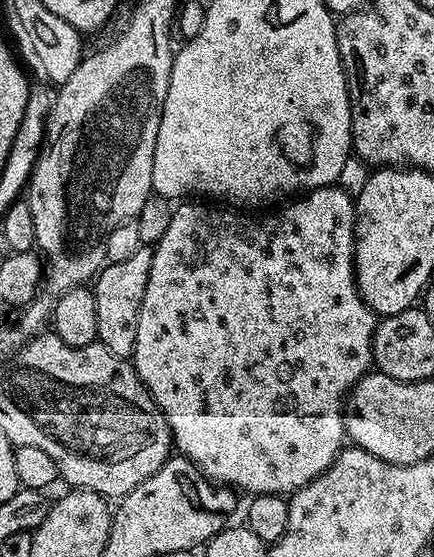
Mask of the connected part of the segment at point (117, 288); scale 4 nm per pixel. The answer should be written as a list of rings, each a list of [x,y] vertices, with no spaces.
[[[139,247],[121,261],[109,260],[94,278],[94,312],[98,315],[96,341],[114,355],[131,358],[138,339],[138,315],[142,311],[142,295],[146,295],[146,279],[150,279],[152,249]]]

